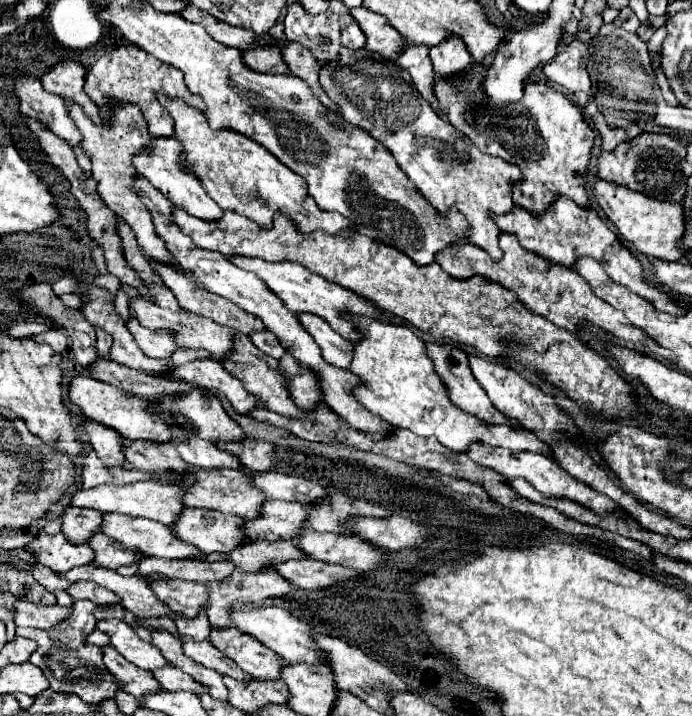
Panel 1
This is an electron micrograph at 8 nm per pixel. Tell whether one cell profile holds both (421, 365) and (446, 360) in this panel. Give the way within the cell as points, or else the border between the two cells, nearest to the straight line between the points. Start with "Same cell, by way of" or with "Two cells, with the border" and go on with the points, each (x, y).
Two cells, with the border (425, 343), (426, 353), (432, 360), (438, 377), (446, 386), (450, 401), (458, 409), (493, 425)

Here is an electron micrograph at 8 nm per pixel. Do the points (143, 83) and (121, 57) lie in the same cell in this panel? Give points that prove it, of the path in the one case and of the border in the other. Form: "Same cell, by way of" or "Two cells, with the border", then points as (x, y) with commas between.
Same cell, by way of (136, 67)

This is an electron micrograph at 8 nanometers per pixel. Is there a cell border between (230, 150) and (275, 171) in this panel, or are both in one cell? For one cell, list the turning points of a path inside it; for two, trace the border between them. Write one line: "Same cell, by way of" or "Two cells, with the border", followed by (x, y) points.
Same cell, by way of (238, 154)

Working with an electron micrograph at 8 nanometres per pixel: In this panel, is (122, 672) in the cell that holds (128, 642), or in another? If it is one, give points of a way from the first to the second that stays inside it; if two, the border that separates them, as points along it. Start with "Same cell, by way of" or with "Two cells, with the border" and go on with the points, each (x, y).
Two cells, with the border (110, 644), (120, 655), (124, 656), (124, 659), (141, 667), (144, 671), (151, 672)

